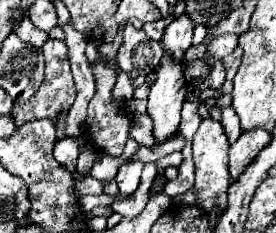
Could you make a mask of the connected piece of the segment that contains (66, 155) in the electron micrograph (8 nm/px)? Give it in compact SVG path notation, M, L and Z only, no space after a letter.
M62 137L60 141L56 141L54 145L54 157L58 163L66 165L68 171L76 169L76 159L78 159L80 147L78 147L78 137Z

